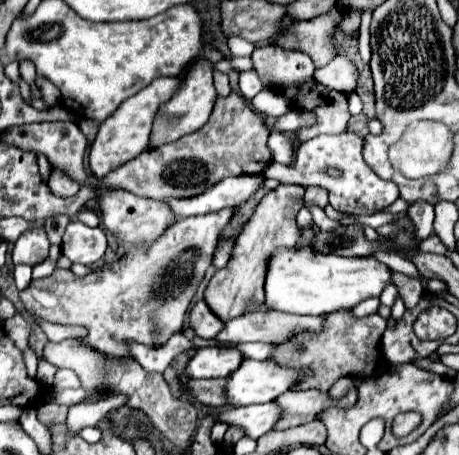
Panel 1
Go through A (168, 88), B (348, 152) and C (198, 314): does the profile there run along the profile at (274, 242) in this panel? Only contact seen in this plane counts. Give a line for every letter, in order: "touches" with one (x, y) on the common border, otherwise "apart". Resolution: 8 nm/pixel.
A: apart
B: touches (292, 184)
C: touches (213, 311)

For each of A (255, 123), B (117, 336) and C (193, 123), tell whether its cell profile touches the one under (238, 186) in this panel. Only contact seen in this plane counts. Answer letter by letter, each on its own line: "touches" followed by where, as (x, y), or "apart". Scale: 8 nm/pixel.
A: touches (214, 185)
B: touches (206, 213)
C: apart

